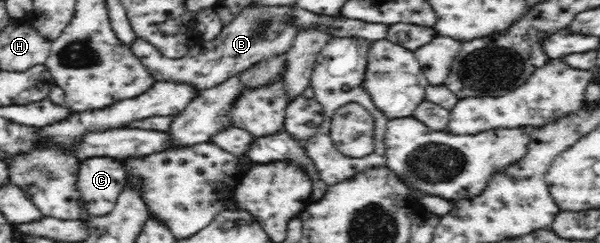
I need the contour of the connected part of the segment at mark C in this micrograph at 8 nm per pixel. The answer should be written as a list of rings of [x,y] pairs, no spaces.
[[[93,157],[85,159],[78,166],[77,186],[90,218],[104,216],[112,212],[119,195],[126,188],[127,169],[122,162],[108,157]]]

